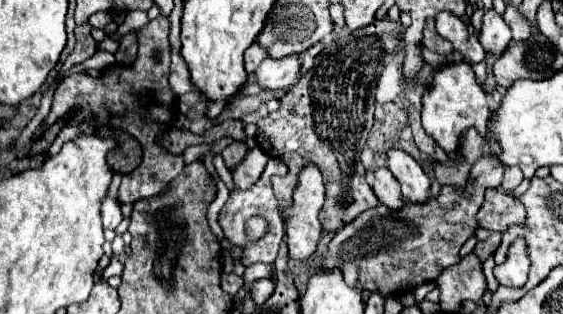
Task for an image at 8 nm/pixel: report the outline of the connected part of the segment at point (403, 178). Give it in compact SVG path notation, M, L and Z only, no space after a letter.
M391 149L391 153L387 153L387 165L399 181L405 201L425 203L431 197L431 181L411 155L401 149Z

